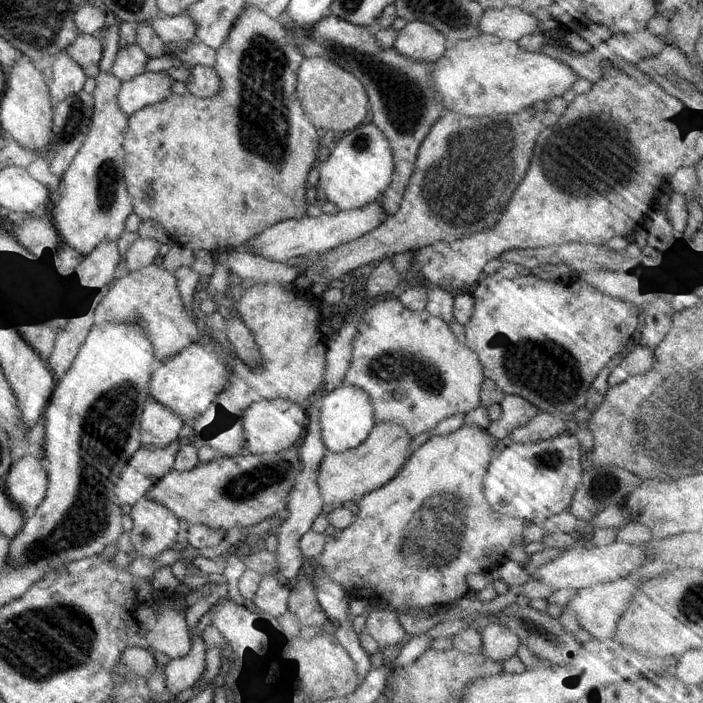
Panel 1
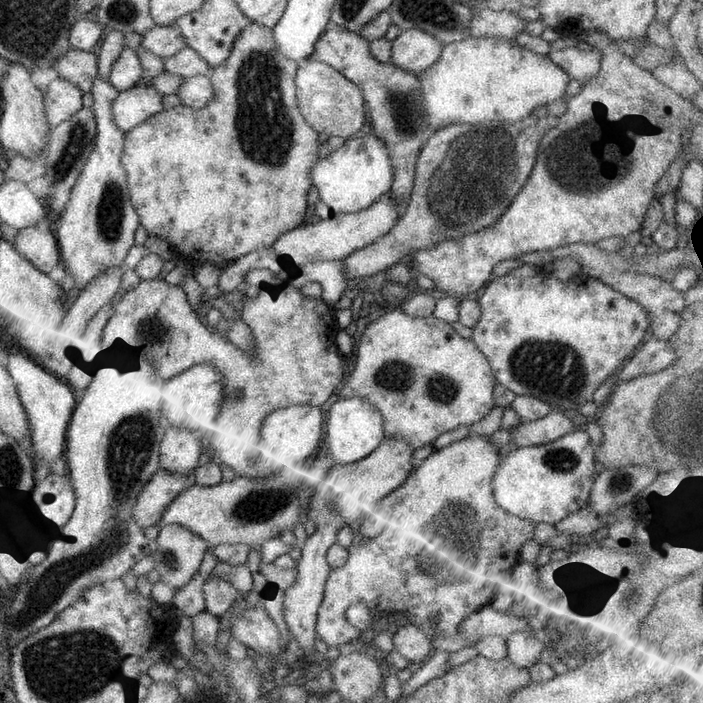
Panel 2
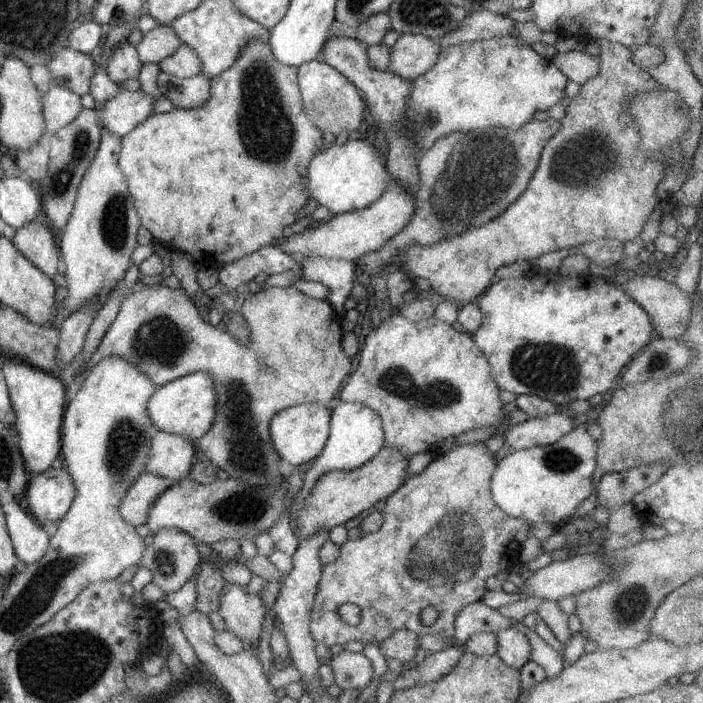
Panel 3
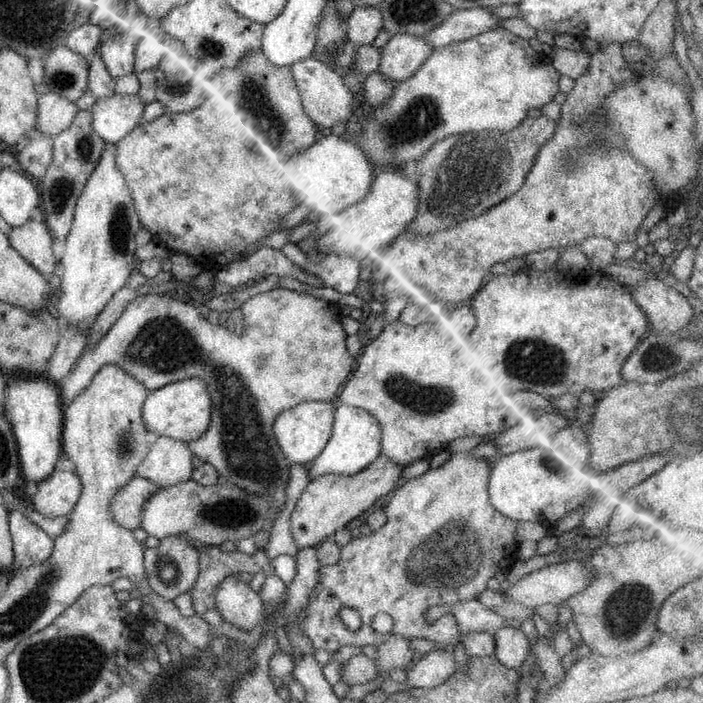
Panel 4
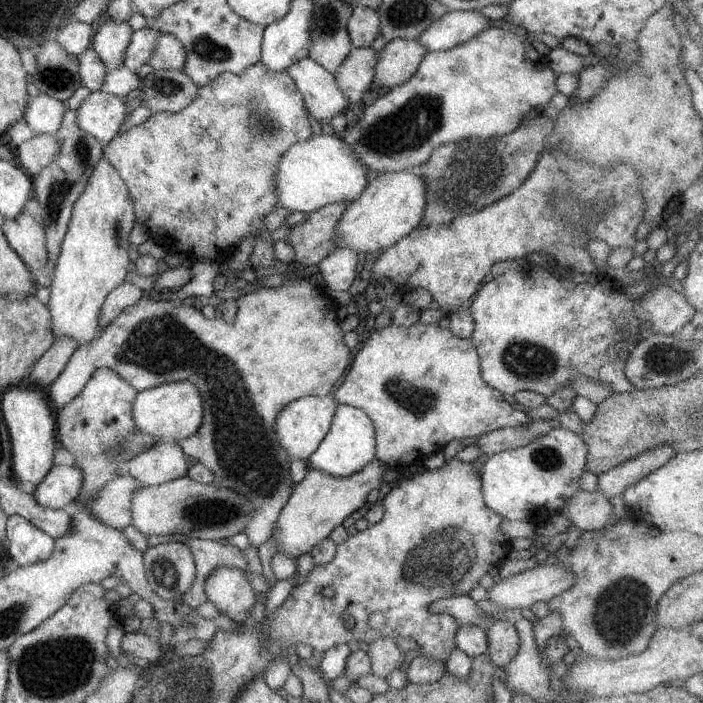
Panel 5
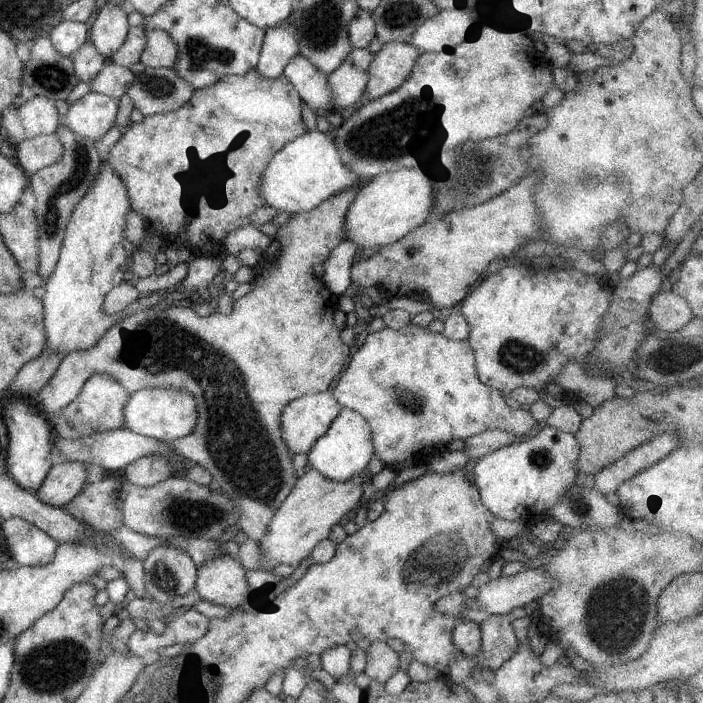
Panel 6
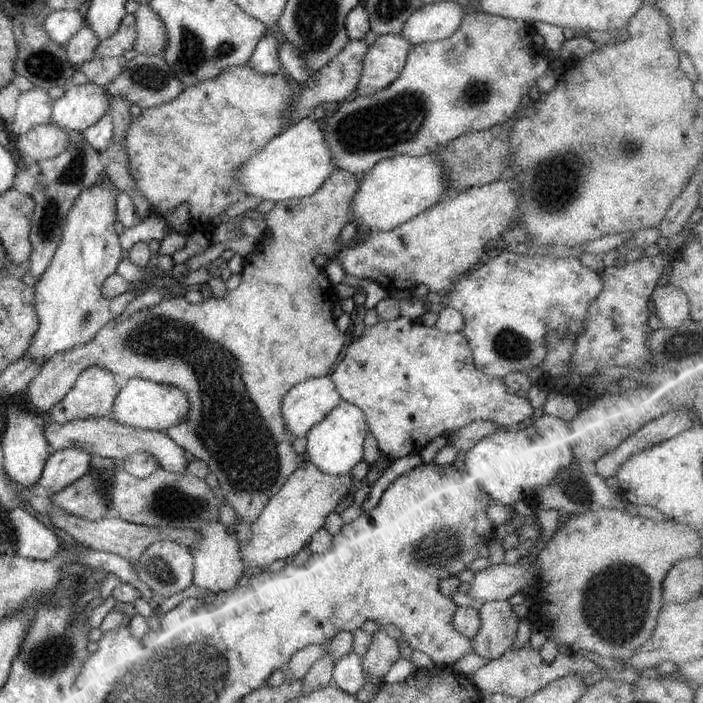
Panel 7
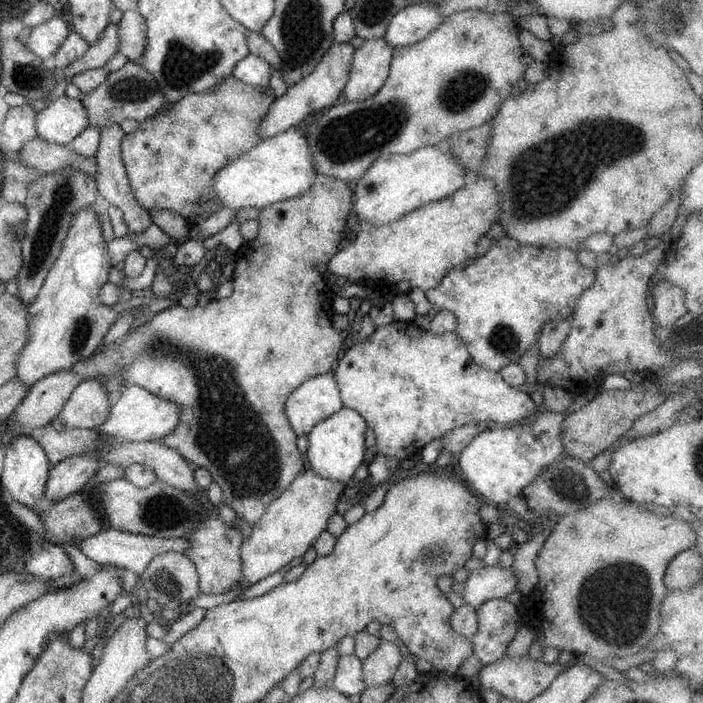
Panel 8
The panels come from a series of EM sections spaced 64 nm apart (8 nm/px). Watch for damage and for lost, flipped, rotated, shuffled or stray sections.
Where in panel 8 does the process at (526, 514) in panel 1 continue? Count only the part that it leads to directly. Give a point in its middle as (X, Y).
(499, 463)

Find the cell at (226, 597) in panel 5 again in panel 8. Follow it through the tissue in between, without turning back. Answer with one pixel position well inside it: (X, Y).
(216, 548)

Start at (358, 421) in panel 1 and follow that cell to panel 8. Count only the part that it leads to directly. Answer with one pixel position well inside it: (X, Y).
(337, 445)

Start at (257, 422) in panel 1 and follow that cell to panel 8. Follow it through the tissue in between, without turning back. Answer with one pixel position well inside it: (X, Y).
(317, 399)

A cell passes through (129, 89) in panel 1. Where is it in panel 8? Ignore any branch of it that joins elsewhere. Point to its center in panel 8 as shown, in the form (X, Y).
(60, 124)

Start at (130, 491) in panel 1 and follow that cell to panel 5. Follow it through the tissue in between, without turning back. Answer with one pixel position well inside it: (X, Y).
(113, 506)

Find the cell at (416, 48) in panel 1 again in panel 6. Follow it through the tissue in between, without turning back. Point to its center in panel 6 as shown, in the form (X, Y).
(394, 64)

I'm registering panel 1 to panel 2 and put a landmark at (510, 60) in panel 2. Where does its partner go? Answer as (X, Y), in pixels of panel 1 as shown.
(508, 57)

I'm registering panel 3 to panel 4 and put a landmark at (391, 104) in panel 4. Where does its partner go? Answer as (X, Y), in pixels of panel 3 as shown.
(393, 106)

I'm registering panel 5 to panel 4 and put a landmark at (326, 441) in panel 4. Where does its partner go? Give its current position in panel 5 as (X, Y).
(324, 439)

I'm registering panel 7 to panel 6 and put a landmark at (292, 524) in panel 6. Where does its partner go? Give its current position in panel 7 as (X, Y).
(291, 514)

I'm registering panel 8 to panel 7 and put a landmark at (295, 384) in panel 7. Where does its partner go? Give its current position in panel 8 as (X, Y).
(296, 388)

